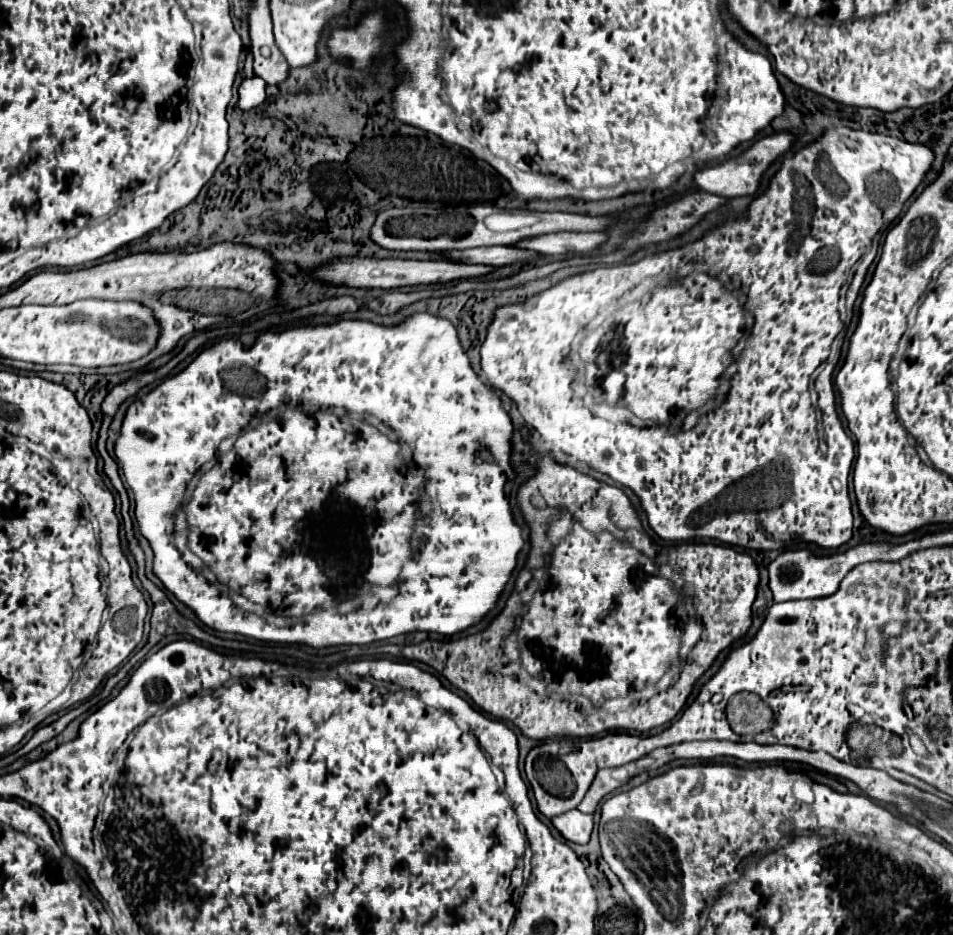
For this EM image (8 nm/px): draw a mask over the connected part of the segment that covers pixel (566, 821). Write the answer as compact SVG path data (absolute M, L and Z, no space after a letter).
M569 810L567 814L559 814L559 816L551 818L551 824L559 830L559 834L567 842L587 844L591 830L593 830L593 816L581 814L579 810Z

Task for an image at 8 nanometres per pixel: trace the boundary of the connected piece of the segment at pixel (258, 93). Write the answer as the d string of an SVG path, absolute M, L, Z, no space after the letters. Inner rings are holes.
M259 76L253 78L245 78L239 86L239 102L237 106L241 110L251 110L257 108L263 100L265 100L265 80Z

